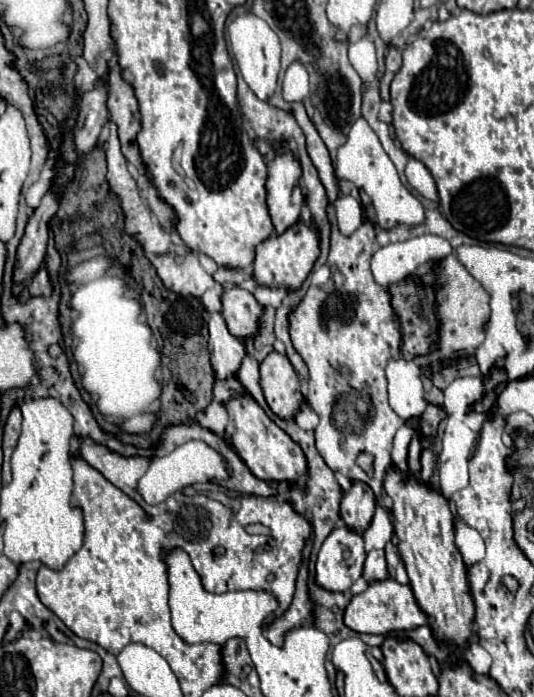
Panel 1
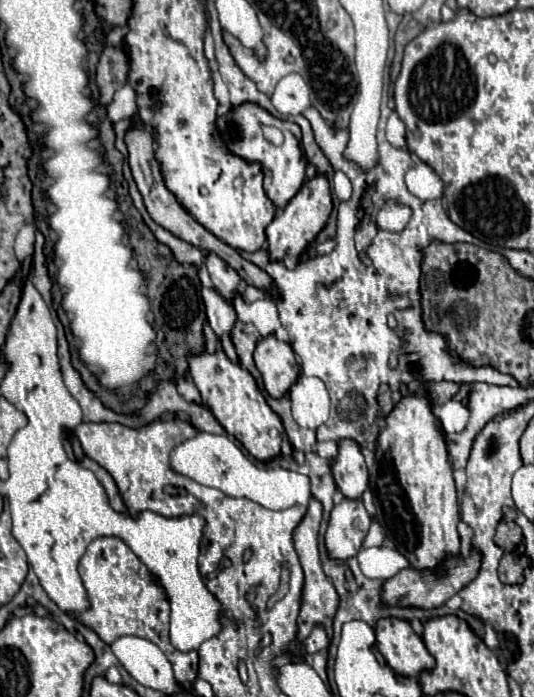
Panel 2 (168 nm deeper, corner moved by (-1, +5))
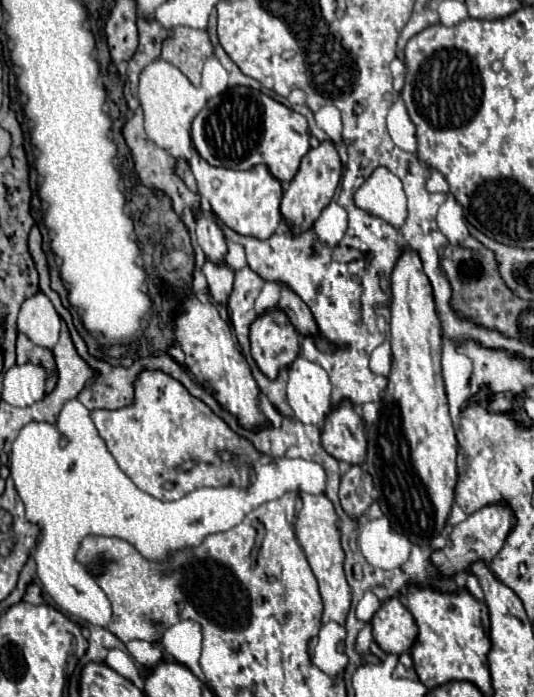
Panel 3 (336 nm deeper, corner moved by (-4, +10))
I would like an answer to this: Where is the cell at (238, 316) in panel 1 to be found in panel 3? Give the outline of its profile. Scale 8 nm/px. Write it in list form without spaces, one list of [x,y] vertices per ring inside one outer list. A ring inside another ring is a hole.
[[[199,209],[199,215],[195,221],[197,221],[197,241],[203,247],[205,255],[211,261],[221,263],[225,259],[225,253],[227,253],[227,241],[223,237],[221,227],[215,223],[213,215],[207,217],[203,213],[203,209]]]

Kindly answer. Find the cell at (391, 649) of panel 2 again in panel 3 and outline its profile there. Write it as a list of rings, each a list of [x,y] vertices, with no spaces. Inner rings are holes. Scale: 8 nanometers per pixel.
[[[391,597],[381,603],[371,619],[373,639],[385,653],[409,653],[415,637],[417,625],[409,609],[399,601],[399,597]]]

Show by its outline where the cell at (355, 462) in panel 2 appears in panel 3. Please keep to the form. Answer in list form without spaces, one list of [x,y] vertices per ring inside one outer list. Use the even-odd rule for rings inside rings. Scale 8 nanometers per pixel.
[[[343,399],[329,411],[321,429],[321,445],[327,453],[345,463],[365,461],[365,429],[363,419],[353,409],[351,401]]]

